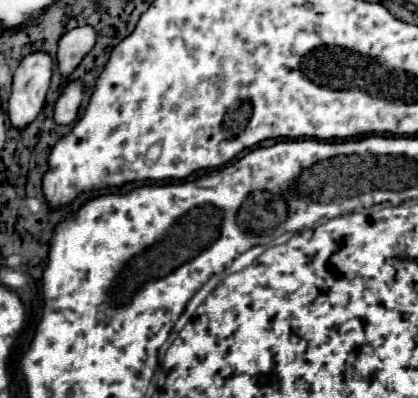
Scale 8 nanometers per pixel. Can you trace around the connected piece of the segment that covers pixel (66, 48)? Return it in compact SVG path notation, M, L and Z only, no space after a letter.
M91 25L75 27L67 31L59 41L57 63L63 75L71 75L71 71L81 63L81 59L93 49L97 41L97 31Z

